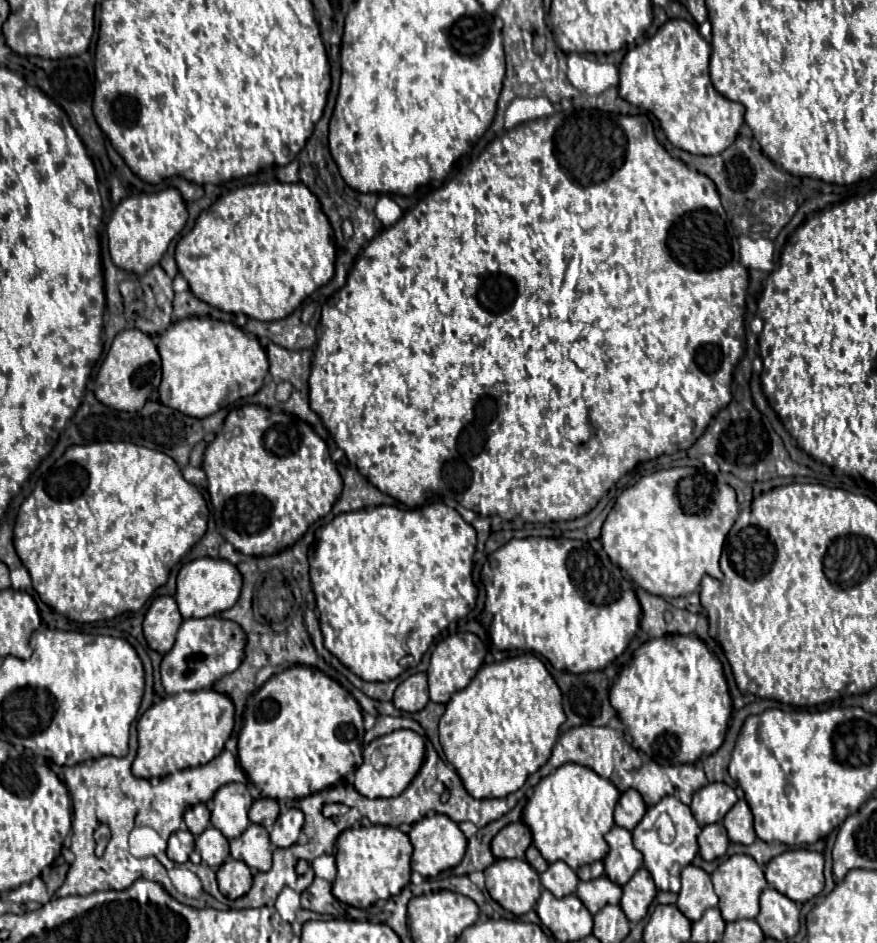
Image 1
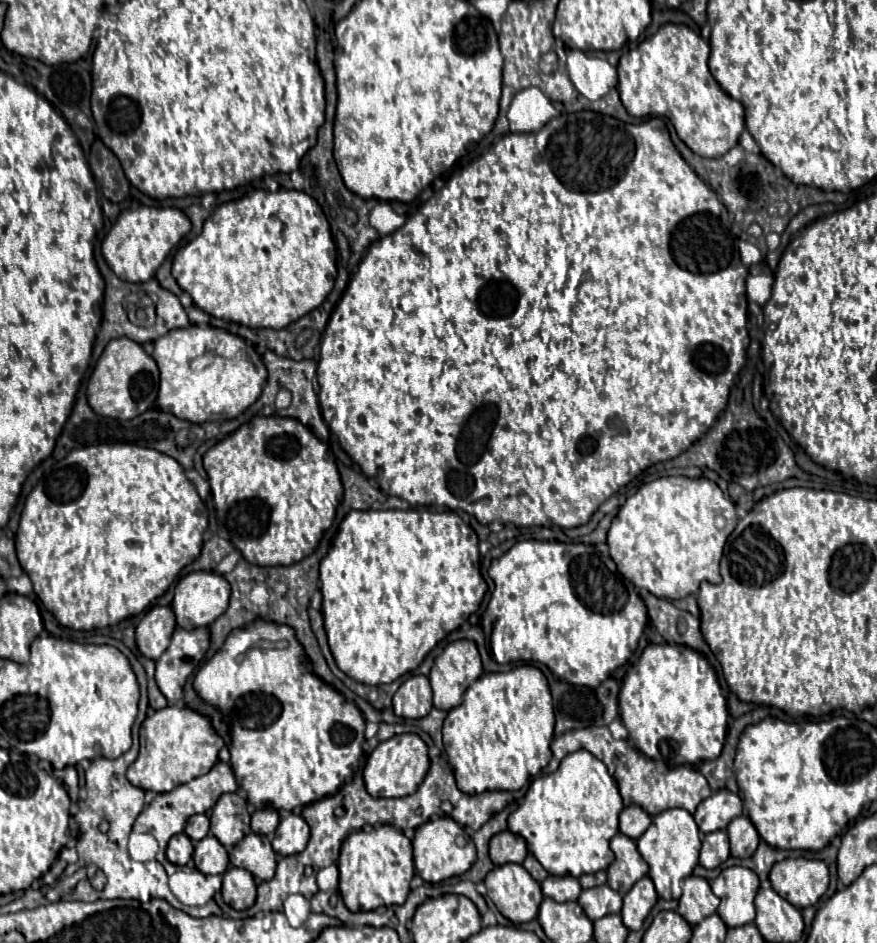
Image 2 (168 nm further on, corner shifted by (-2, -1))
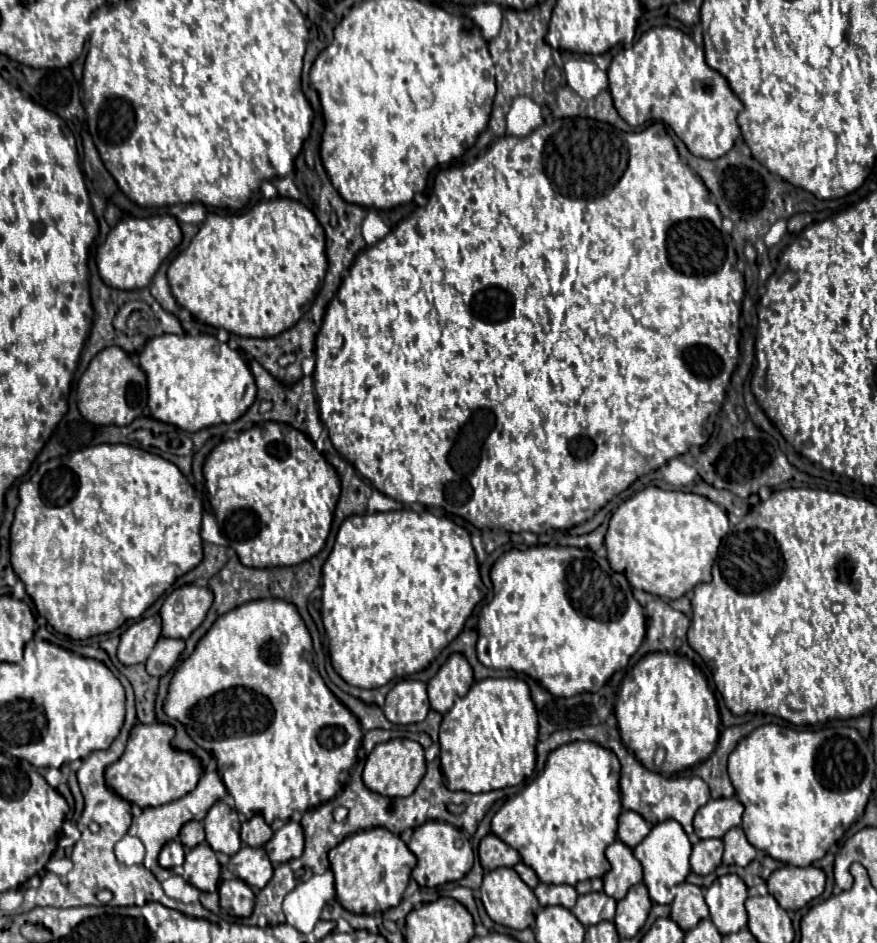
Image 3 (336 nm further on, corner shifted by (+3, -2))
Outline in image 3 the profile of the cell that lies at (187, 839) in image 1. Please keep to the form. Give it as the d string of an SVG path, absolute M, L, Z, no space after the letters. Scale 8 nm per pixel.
M170 840L160 852L162 868L180 868L184 864L184 846L180 840Z

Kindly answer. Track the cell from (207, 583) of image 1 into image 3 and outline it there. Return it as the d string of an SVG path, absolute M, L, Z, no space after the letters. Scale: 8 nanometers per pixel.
M184 584L176 588L162 604L162 636L186 640L206 618L212 606L212 590L206 586Z

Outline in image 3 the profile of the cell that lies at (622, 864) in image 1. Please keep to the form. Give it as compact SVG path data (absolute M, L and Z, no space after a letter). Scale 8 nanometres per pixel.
M616 840L606 848L606 858L610 862L610 872L604 874L604 892L614 900L622 900L630 886L642 882L640 862L632 856L632 848Z

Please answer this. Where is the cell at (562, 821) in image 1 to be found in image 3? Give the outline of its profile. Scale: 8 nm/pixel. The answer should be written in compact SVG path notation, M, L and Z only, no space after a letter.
M572 742L572 744L564 744L564 746L556 748L554 752L550 752L550 756L548 756L548 760L546 760L546 768L544 768L542 774L538 774L538 776L536 776L520 794L516 794L512 800L506 800L506 802L504 802L504 806L502 806L502 808L496 812L496 816L492 818L492 832L494 832L500 840L504 840L504 842L510 844L512 848L516 848L518 854L520 854L520 858L522 858L522 862L528 864L528 866L538 874L538 878L540 878L542 882L546 882L546 884L572 884L572 886L574 886L576 882L584 882L584 880L590 880L590 878L602 878L602 876L610 870L610 862L606 860L604 850L606 850L608 844L612 844L612 842L616 840L616 822L618 822L618 816L620 816L620 812L622 812L620 786L618 786L618 770L620 770L620 764L618 764L616 756L614 756L610 750L606 750L606 748L602 748L602 746L594 744L594 742Z

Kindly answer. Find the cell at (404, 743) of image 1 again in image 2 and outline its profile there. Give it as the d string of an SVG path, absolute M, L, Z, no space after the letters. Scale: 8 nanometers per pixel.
M403 733L395 735L387 741L381 741L375 751L369 755L363 777L365 787L369 795L373 797L407 797L423 783L425 775L429 771L429 757L427 757L427 745L423 739L415 733Z

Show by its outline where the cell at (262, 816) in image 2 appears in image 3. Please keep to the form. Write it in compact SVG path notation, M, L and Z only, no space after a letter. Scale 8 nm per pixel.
M254 816L252 820L246 820L240 830L240 838L244 844L262 846L272 838L272 828L264 822L262 816Z

